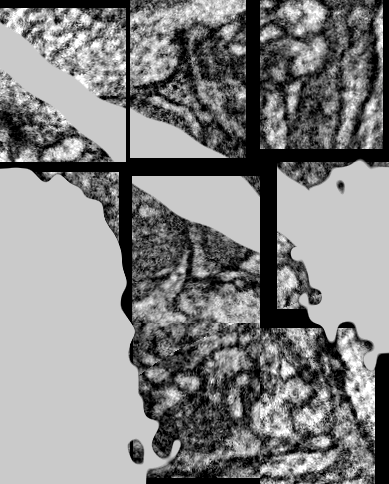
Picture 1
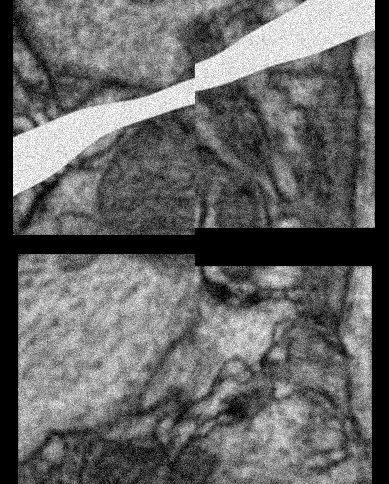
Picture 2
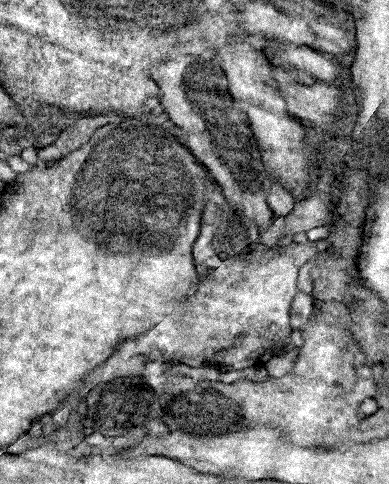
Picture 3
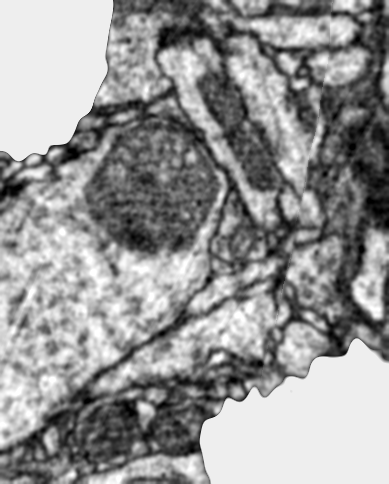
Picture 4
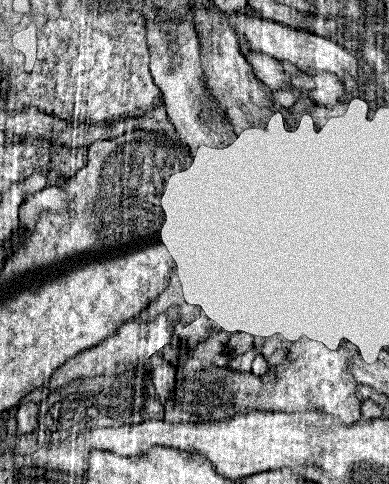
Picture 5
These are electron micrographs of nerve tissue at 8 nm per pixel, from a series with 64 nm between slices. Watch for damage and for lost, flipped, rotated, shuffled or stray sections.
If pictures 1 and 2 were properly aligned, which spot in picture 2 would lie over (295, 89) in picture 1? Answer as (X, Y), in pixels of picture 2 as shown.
(290, 120)

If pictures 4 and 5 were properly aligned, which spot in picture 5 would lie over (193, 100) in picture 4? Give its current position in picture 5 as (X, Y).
(180, 110)

